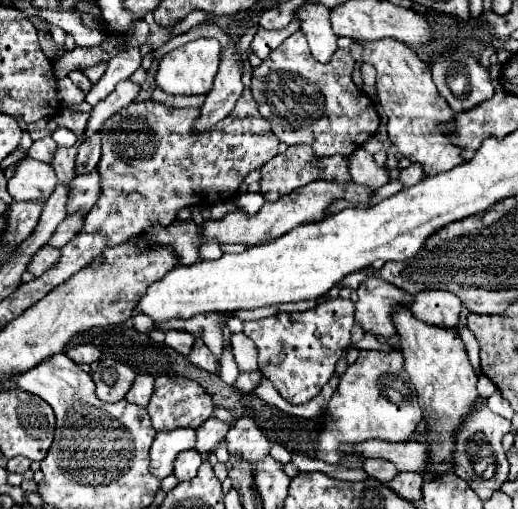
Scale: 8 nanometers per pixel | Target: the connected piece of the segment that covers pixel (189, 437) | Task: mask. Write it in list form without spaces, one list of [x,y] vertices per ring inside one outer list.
[[[179,429],[169,433],[157,433],[151,447],[151,473],[157,479],[165,479],[173,473],[173,463],[181,451],[195,449],[195,431]]]

